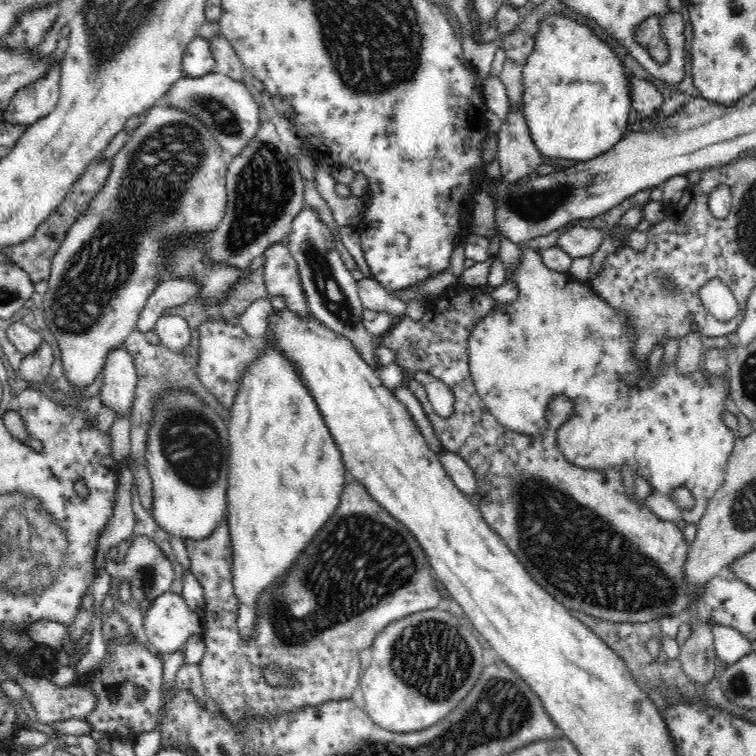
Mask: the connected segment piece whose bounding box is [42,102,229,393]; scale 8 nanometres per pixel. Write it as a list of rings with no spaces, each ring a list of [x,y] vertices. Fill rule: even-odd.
[[[164,102],[156,104],[144,113],[140,125],[131,131],[127,143],[112,158],[111,171],[103,190],[91,200],[89,209],[67,230],[62,244],[51,260],[51,273],[47,280],[48,289],[43,295],[42,309],[47,327],[60,349],[64,376],[74,388],[74,392],[84,393],[84,390],[94,382],[95,378],[103,373],[108,354],[114,352],[114,349],[122,347],[123,342],[136,329],[138,316],[140,316],[148,296],[154,292],[158,285],[156,284],[156,276],[164,271],[160,254],[162,254],[162,246],[168,246],[166,238],[168,236],[176,238],[182,232],[184,234],[190,232],[192,236],[204,236],[206,232],[213,231],[220,224],[224,210],[226,210],[227,184],[225,183],[225,176],[229,165],[224,160],[222,153],[223,149],[219,146],[213,132],[195,114]]]

